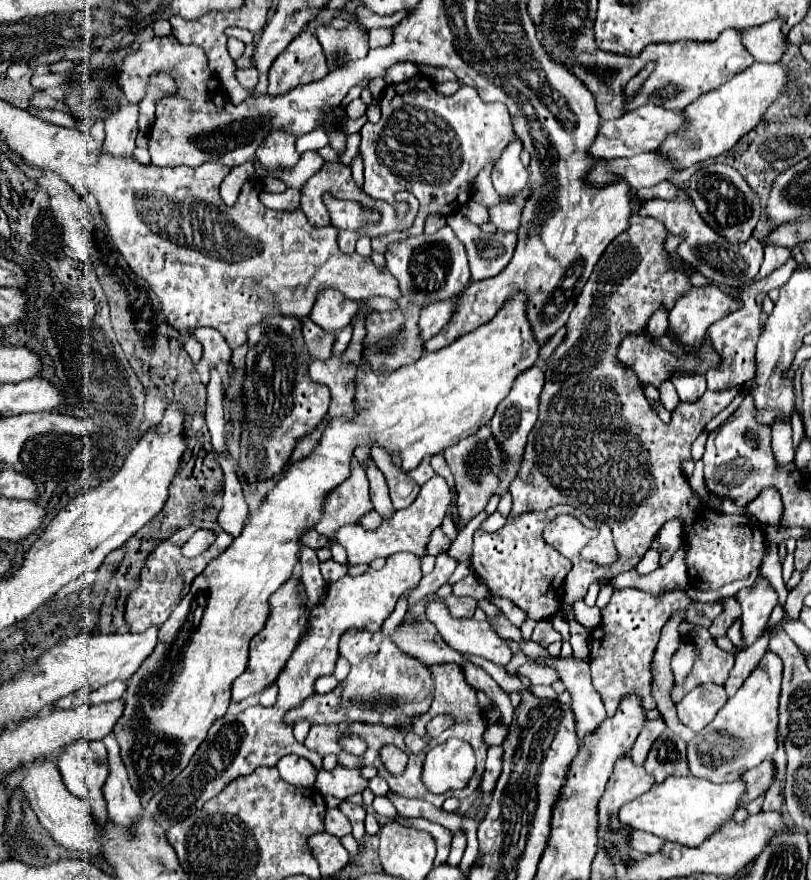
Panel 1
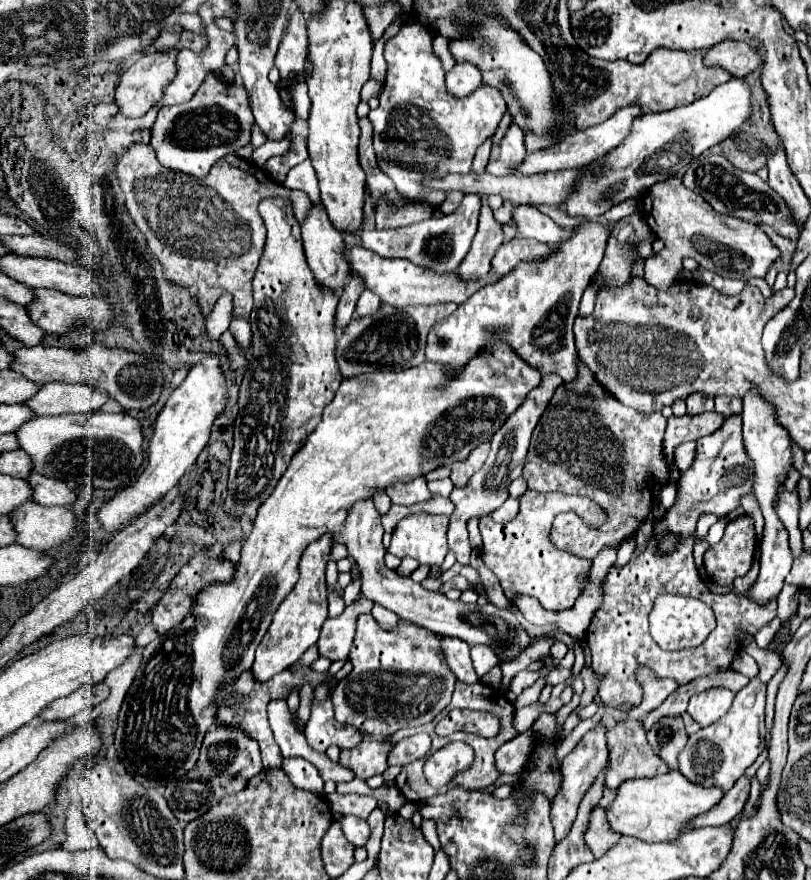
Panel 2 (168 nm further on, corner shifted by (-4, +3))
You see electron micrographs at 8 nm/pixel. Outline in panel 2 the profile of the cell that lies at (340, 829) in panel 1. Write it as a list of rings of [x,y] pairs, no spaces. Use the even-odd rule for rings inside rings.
[[[344,816],[340,820],[342,824],[342,830],[346,834],[346,838],[354,844],[354,846],[364,846],[370,838],[370,828],[366,824],[366,820],[362,818],[356,818],[356,816]]]

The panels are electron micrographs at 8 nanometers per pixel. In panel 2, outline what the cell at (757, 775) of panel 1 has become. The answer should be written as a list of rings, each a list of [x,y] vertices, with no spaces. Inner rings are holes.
[[[742,776],[732,790],[728,790],[724,794],[724,798],[720,800],[720,804],[716,804],[716,808],[692,818],[688,822],[686,828],[702,828],[702,826],[720,826],[720,824],[728,824],[744,806],[746,798],[750,792],[750,778]]]

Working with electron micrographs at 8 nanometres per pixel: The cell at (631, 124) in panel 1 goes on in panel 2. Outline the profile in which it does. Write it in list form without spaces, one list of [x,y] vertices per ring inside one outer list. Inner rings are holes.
[[[628,106],[622,108],[620,112],[612,114],[608,120],[604,120],[602,124],[596,124],[584,132],[574,132],[570,136],[566,136],[560,144],[554,144],[550,148],[538,150],[528,154],[518,166],[516,166],[516,174],[522,176],[532,176],[532,174],[544,174],[544,172],[558,172],[558,170],[572,170],[572,168],[584,168],[588,166],[592,160],[598,160],[600,156],[604,156],[606,152],[610,152],[612,148],[616,148],[630,132],[632,120],[638,118],[642,112],[638,106]]]

